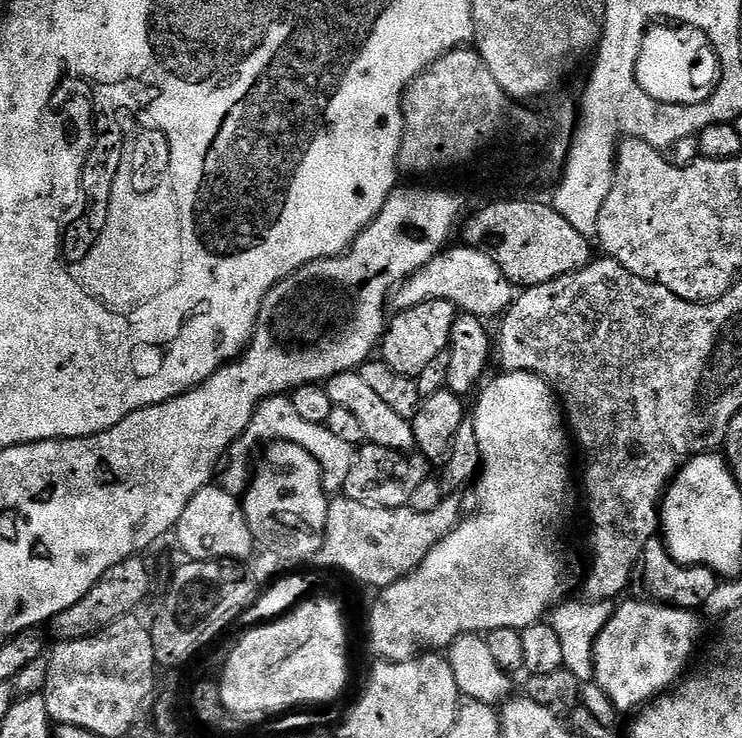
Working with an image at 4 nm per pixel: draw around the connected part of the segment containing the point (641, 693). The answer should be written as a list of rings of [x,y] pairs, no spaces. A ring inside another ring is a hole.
[[[625,599],[593,646],[594,684],[620,712],[635,713],[675,689],[689,671],[688,663],[700,640],[701,617],[695,611],[643,599]]]

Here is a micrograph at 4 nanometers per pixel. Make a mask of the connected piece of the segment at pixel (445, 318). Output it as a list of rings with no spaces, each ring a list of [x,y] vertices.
[[[435,300],[422,302],[422,306],[414,306],[405,312],[396,312],[387,321],[382,337],[382,359],[389,364],[398,374],[415,378],[419,372],[426,370],[426,366],[438,354],[446,351],[450,330],[454,326],[458,310],[450,302]]]

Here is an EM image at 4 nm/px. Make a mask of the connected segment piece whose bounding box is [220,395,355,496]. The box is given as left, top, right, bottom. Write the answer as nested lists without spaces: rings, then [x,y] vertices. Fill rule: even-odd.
[[[271,396],[270,399],[263,400],[256,408],[246,431],[236,439],[229,448],[225,468],[221,473],[220,486],[228,493],[243,495],[247,491],[252,476],[252,461],[250,456],[256,446],[266,446],[278,441],[288,441],[291,444],[302,446],[311,456],[319,462],[320,470],[323,473],[324,491],[329,495],[339,495],[346,484],[347,475],[350,474],[350,466],[353,465],[355,447],[337,438],[330,432],[327,425],[305,422],[299,413],[295,412],[295,407],[291,397]]]

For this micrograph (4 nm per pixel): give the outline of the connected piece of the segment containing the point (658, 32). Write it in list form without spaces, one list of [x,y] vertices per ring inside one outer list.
[[[660,22],[644,33],[636,81],[651,100],[659,104],[704,104],[714,94],[721,75],[720,57],[702,30]]]

